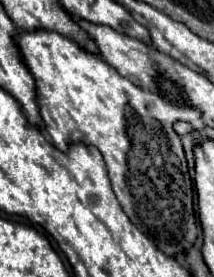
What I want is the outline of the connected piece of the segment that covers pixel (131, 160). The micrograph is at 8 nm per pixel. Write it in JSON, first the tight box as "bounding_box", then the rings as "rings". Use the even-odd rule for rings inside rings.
{"bounding_box":[16,30,196,256],"rings":[[[22,30],[16,38],[22,62],[30,70],[36,84],[36,100],[44,120],[44,130],[48,132],[52,144],[66,152],[68,142],[92,144],[104,156],[112,190],[118,196],[128,218],[156,242],[156,246],[174,256],[176,252],[188,250],[196,240],[194,206],[192,206],[192,180],[188,176],[188,164],[182,150],[180,136],[174,132],[172,124],[176,120],[190,122],[190,108],[176,108],[166,104],[154,92],[144,92],[144,88],[132,84],[128,78],[120,76],[112,66],[108,66],[100,56],[80,48],[68,36],[52,30]]]}

